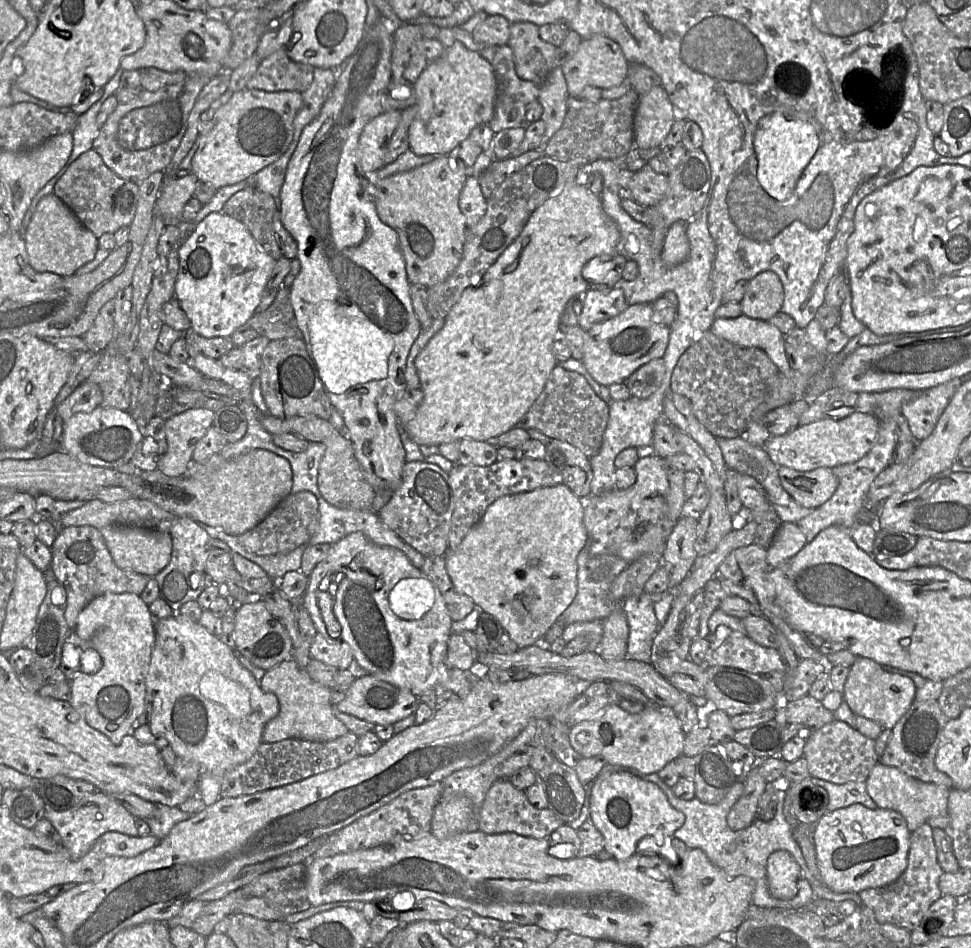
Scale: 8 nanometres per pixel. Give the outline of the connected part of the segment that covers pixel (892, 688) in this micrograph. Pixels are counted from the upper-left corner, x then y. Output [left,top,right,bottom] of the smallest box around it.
[843,657,916,730]

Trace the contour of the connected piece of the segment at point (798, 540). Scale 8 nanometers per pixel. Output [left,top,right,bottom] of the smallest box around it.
[766,523,806,567]

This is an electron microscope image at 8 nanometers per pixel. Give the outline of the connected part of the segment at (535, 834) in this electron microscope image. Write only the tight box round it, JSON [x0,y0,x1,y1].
[479,779,563,839]

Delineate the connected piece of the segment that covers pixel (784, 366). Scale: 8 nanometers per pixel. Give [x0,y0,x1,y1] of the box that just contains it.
[710,315,789,372]

